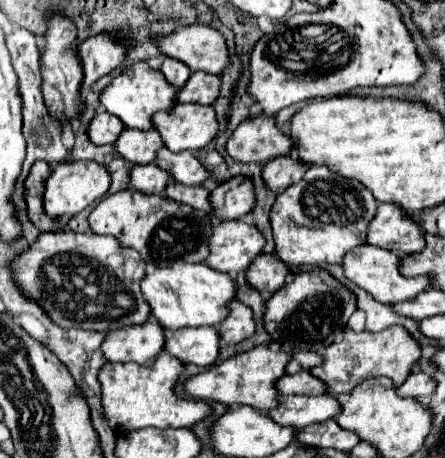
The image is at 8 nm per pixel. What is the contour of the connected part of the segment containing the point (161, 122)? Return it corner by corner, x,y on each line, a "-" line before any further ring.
176,104
170,112
158,112
154,126
172,152
202,150
218,134
214,106
200,104

